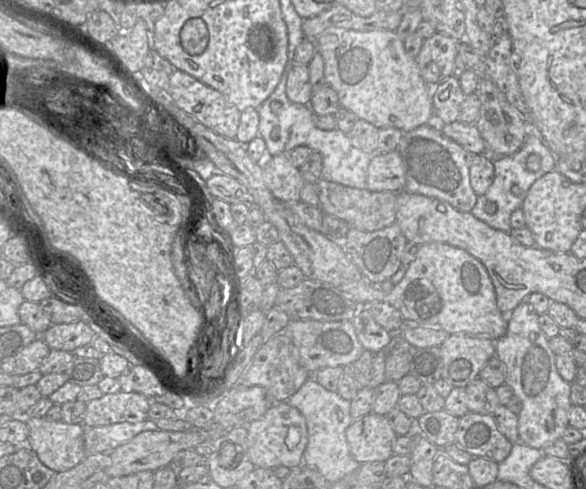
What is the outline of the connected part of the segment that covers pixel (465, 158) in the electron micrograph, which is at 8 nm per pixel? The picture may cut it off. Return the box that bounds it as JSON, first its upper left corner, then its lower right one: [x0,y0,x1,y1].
[396,123,478,212]

